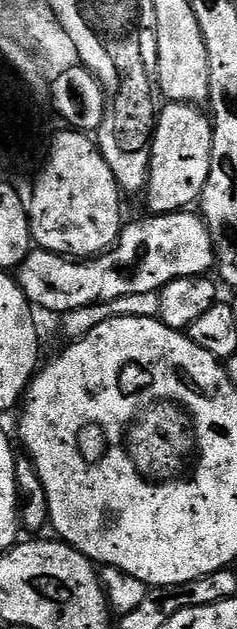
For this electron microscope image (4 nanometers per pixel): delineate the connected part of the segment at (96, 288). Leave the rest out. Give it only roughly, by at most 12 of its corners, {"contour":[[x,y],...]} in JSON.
{"contour":[[197,212],[129,222],[75,259],[39,248],[16,280],[61,315],[215,268]]}

